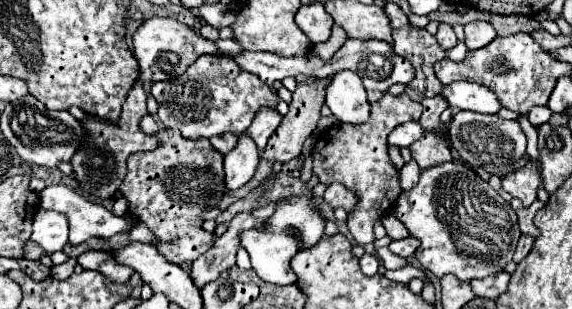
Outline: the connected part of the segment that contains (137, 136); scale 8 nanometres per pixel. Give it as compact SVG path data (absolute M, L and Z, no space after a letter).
M135 82L131 90L127 92L127 100L123 102L121 116L117 122L101 120L95 114L89 114L83 120L79 120L81 126L85 126L87 130L87 142L79 146L79 150L75 152L75 158L71 158L71 166L73 166L73 180L79 184L83 192L95 194L99 200L113 198L127 174L127 158L135 152L155 150L157 138L145 134L139 126L141 118L147 114L145 102L147 102L147 94L145 94L143 84Z

